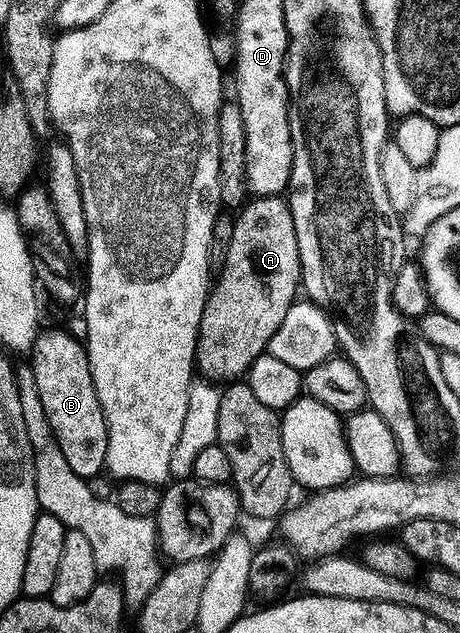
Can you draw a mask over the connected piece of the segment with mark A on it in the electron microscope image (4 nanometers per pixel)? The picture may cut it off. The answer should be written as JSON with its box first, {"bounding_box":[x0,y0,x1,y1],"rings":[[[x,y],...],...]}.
{"bounding_box":[197,197,303,383],"rings":[[[255,197],[248,200],[236,217],[239,218],[235,221],[235,230],[227,245],[227,262],[223,265],[223,274],[220,277],[218,274],[214,282],[199,328],[197,369],[211,383],[235,383],[248,376],[257,359],[268,352],[270,341],[277,335],[285,317],[297,302],[303,284],[301,251],[290,204],[283,197]]]}

